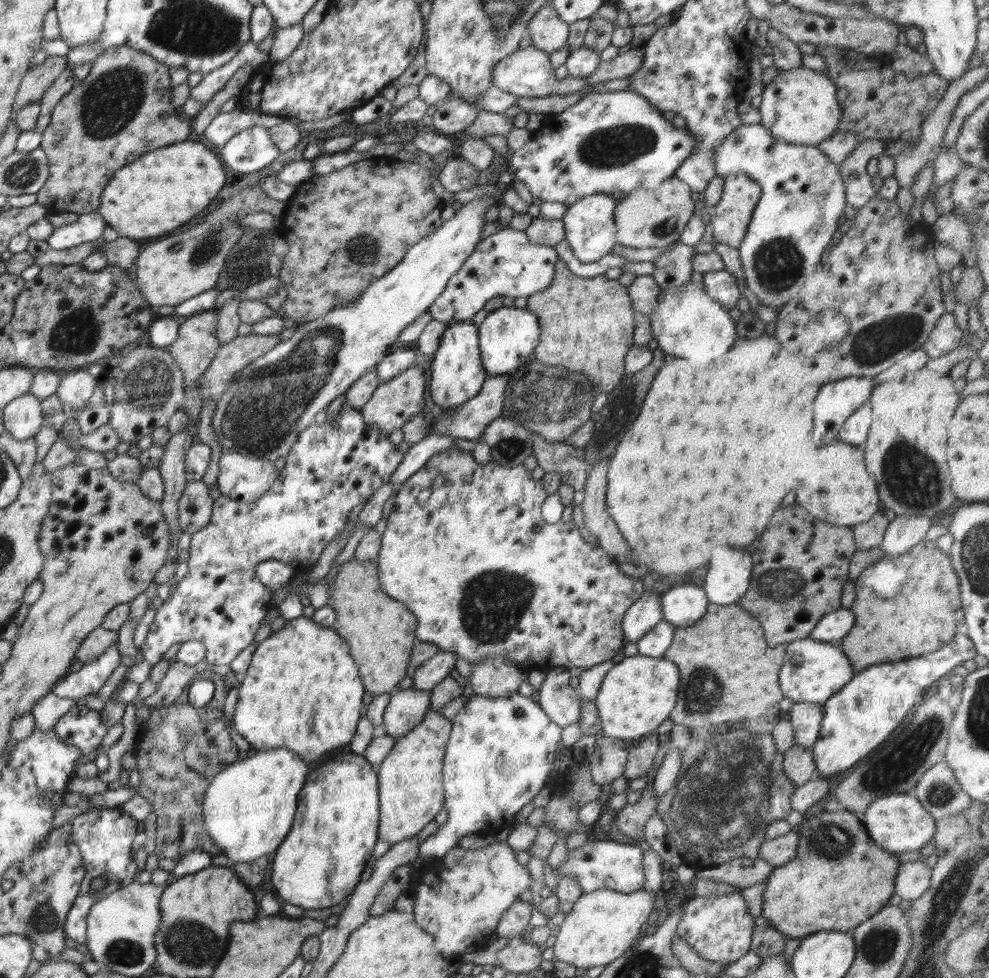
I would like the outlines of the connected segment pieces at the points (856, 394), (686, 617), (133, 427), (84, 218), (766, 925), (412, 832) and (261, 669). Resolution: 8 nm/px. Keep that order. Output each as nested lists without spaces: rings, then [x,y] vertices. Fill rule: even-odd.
[[[850,376],[836,382],[829,382],[819,388],[818,395],[813,402],[814,434],[812,434],[812,442],[819,447],[836,441],[845,420],[871,398],[875,385],[873,378]]]
[[[689,583],[676,584],[662,592],[661,603],[663,620],[676,628],[686,628],[706,614],[710,602],[703,588]]]
[[[135,346],[107,359],[104,364],[93,396],[76,418],[82,435],[88,436],[102,425],[109,424],[120,442],[137,446],[140,440],[152,435],[156,428],[167,425],[168,420],[185,407],[183,372],[167,347]]]
[[[96,210],[88,214],[79,215],[78,219],[71,224],[55,228],[54,232],[46,239],[50,248],[64,250],[79,244],[102,239],[102,232],[107,222]]]
[[[761,916],[755,918],[755,926],[750,949],[762,959],[776,957],[784,953],[788,938]]]
[[[428,712],[412,730],[396,740],[392,750],[377,769],[379,784],[379,840],[390,845],[416,836],[426,824],[434,821],[445,803],[443,789],[443,758],[451,735],[452,720],[442,713]]]
[[[303,615],[288,620],[282,629],[258,643],[247,670],[229,709],[234,727],[240,736],[246,738],[250,748],[256,751],[287,748],[310,763],[330,750],[348,746],[364,714],[362,696],[365,688],[348,644],[332,627],[320,626]]]

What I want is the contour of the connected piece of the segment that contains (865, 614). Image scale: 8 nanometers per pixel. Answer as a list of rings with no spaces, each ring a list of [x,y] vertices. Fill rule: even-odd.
[[[922,540],[908,552],[898,556],[884,555],[874,564],[867,566],[854,580],[856,598],[852,612],[856,616],[854,628],[842,640],[842,652],[852,660],[856,672],[892,660],[904,660],[910,656],[924,656],[940,650],[956,634],[958,624],[964,620],[961,603],[961,588],[958,575],[949,554],[938,549],[936,541]]]

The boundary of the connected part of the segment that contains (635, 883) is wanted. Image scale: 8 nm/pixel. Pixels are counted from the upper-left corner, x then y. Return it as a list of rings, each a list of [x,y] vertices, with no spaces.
[[[613,839],[587,841],[568,853],[565,863],[553,870],[556,879],[574,876],[584,894],[601,889],[630,893],[643,889],[645,875],[643,869],[643,852],[638,845],[624,844]]]

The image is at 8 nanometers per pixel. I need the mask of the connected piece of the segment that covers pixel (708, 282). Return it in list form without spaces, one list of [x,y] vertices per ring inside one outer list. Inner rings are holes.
[[[726,269],[703,274],[703,287],[706,294],[719,302],[724,308],[736,307],[738,299],[742,296],[738,288],[737,279]]]

